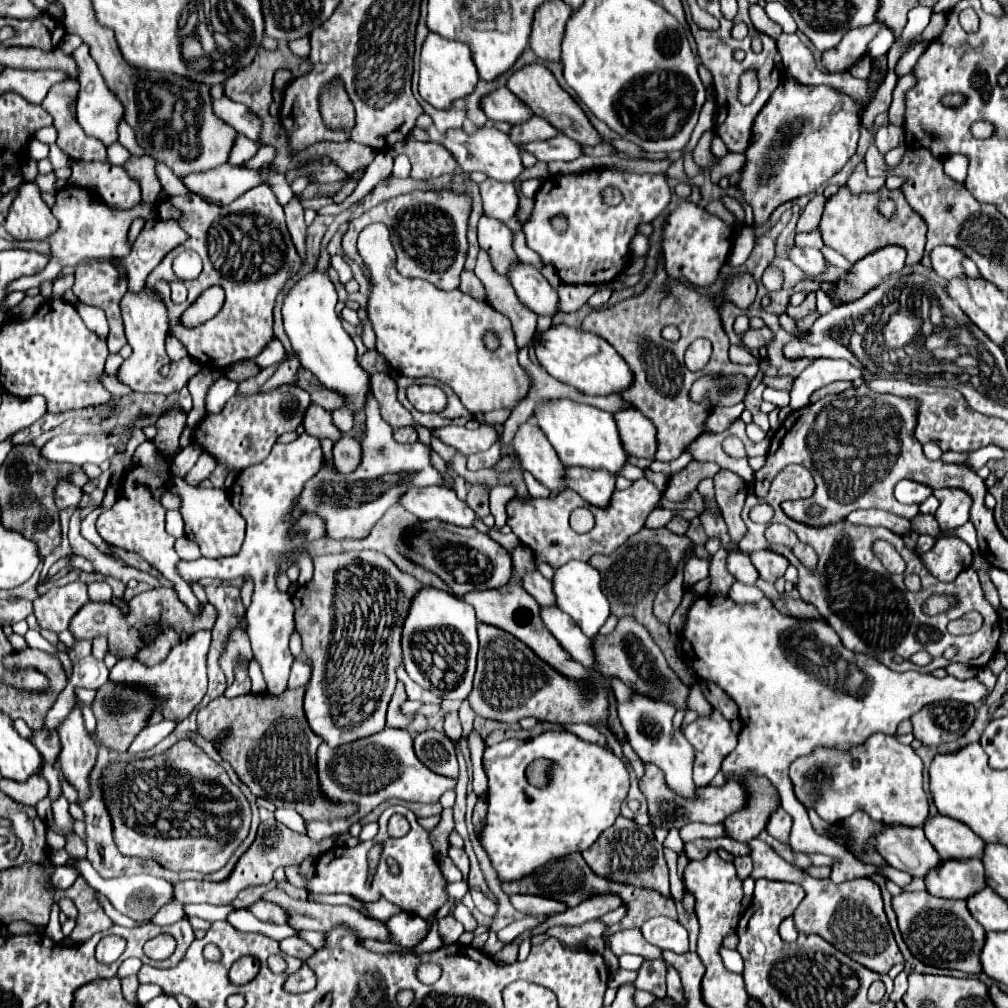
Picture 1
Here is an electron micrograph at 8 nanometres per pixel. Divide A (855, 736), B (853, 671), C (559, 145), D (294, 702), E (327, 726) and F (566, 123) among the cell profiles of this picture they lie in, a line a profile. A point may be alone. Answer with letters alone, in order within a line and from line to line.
A B
C
D
E
F

